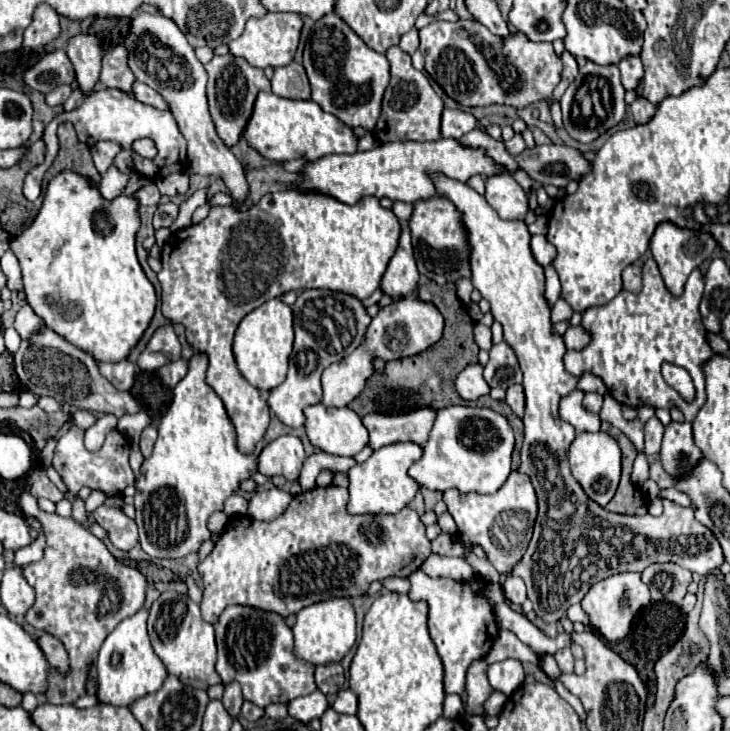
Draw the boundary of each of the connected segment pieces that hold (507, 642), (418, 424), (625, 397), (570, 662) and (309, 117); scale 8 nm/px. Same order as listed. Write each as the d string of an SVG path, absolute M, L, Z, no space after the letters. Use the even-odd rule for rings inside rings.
M500 630L498 640L494 642L490 654L484 660L488 660L488 664L494 664L494 662L500 662L506 658L516 658L520 662L530 662L530 664L542 666L542 662L534 656L534 652L524 642L520 642L512 632Z
M420 408L410 414L400 416L384 416L384 414L368 414L362 418L370 440L368 446L378 450L388 444L396 442L414 442L424 444L428 440L436 410L434 408Z
M648 258L644 262L644 288L638 294L622 290L608 304L594 306L594 308L588 308L584 312L582 328L590 334L590 342L582 350L568 350L564 354L564 368L566 368L566 372L570 372L572 376L582 376L584 372L590 372L590 374L602 378L602 382L606 384L610 396L614 400L618 400L620 404L626 404L626 406L632 406L632 408L638 408L638 406L644 406L644 404L652 406L652 408L666 408L666 410L680 408L684 418L686 418L686 422L692 422L696 418L696 412L700 412L700 408L704 406L704 400L706 400L706 396L704 396L704 372L702 372L702 366L714 354L710 344L708 344L708 340L706 340L706 330L704 330L702 316L700 316L700 310L698 310L702 292L704 292L704 278L702 278L700 268L696 268L688 276L688 282L684 286L684 294L680 298L672 296L670 290L664 286L664 280L662 280L662 276L658 272L658 266L656 266L654 258ZM662 362L672 362L672 364L682 366L682 368L688 370L688 374L694 380L694 386L696 386L696 398L694 398L692 404L686 404L682 400L682 396L676 394L664 382L664 378L660 374Z
M562 648L560 652L554 654L554 658L556 658L558 668L560 668L562 672L574 672L574 656L572 656L570 648Z
M260 92L254 104L252 118L248 120L244 138L264 158L274 162L288 162L296 158L316 160L328 154L352 154L358 152L358 136L350 126L326 114L312 100L288 100L272 92Z

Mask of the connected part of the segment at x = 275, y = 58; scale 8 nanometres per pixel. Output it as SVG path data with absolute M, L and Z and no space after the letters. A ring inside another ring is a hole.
M268 12L262 18L250 18L246 22L246 28L240 38L232 40L228 44L232 56L244 58L250 66L256 68L266 68L266 66L286 66L292 62L298 40L300 40L300 30L302 30L302 18L292 12Z

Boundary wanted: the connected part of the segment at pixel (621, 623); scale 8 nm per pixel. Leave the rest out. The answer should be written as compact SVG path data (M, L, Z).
M638 572L614 574L610 578L604 578L604 580L596 582L588 590L588 594L584 596L584 600L582 600L582 608L590 616L590 624L596 626L600 630L600 634L608 642L618 642L618 640L626 638L628 632L630 632L630 628L632 628L634 616L646 604L650 604L650 592L648 592L648 586L640 580Z

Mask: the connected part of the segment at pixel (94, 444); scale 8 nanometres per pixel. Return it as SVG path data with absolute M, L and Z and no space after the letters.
M104 414L102 418L98 418L98 422L86 430L86 438L84 438L84 440L86 440L86 446L88 446L92 452L98 452L100 446L104 444L106 434L108 434L112 428L116 428L116 424L118 424L118 418L112 416L112 414Z

